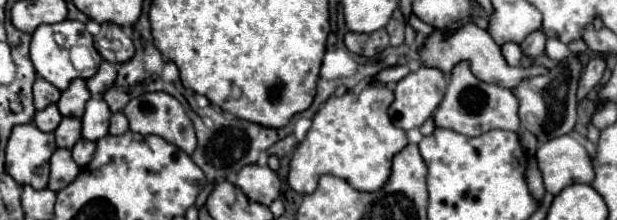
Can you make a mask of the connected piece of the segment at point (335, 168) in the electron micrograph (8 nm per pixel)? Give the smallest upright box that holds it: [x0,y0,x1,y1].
[288,82,408,194]

